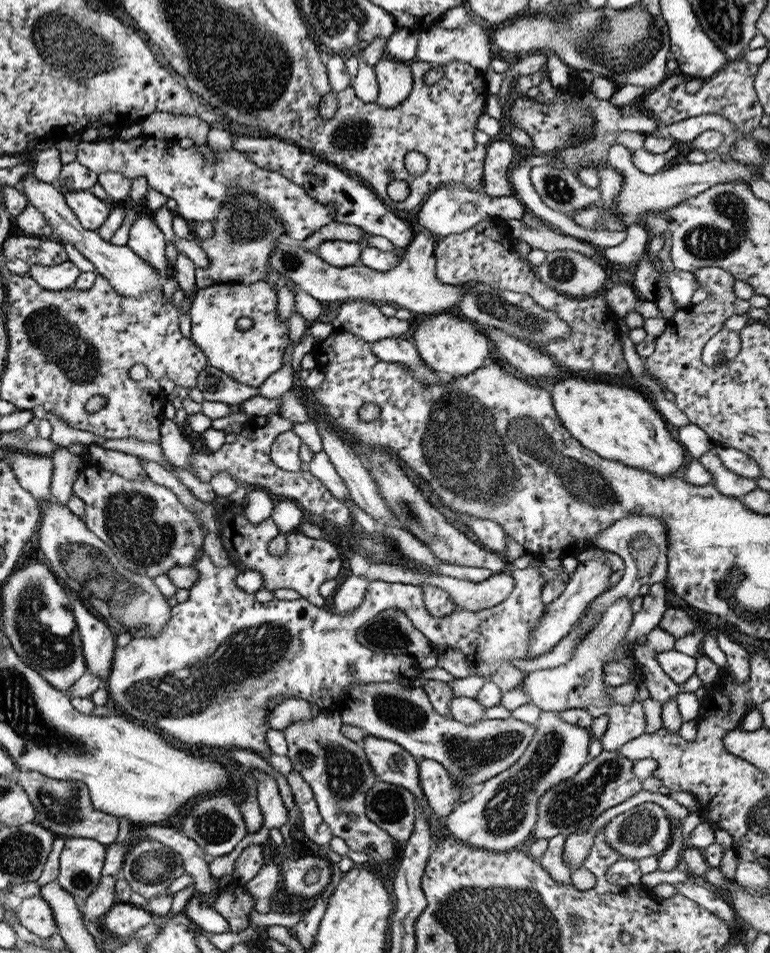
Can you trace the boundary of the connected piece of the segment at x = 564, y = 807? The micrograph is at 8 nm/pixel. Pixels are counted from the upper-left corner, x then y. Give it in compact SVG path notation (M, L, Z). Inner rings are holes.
M602 750L599 755L589 759L575 776L543 792L537 800L537 820L531 839L549 840L559 834L572 834L581 827L586 828L604 810L635 795L642 786L641 779L632 773L632 765L633 761L621 756L618 750Z

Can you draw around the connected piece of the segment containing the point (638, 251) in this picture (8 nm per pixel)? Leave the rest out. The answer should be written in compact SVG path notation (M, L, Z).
M631 224L624 231L625 239L615 246L603 247L601 254L610 261L611 266L632 271L636 262L645 256L649 234L639 224Z

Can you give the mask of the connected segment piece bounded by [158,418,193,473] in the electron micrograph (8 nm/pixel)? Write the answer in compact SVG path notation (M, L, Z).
M163 418L158 431L160 434L159 444L161 452L167 462L193 473L193 470L191 470L193 466L187 464L187 461L189 461L187 457L192 452L191 446L181 434L174 419Z

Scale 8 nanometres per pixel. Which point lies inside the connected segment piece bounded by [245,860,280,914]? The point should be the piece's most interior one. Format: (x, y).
(267, 878)

